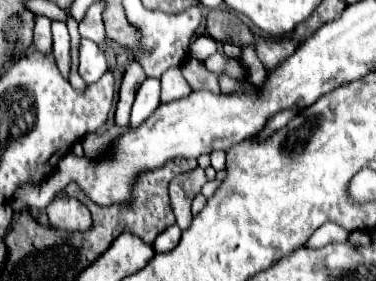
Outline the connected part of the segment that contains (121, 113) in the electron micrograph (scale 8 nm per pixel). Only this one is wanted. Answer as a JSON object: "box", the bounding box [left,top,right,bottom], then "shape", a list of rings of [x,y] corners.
{"box":[115,60,145,126],"shape":[[[135,60],[127,66],[127,72],[123,76],[121,82],[121,92],[119,92],[119,102],[117,102],[117,110],[115,110],[115,124],[117,126],[129,126],[129,112],[135,100],[135,94],[139,90],[139,86],[145,82],[145,72],[141,68],[141,64],[137,64]]]}

